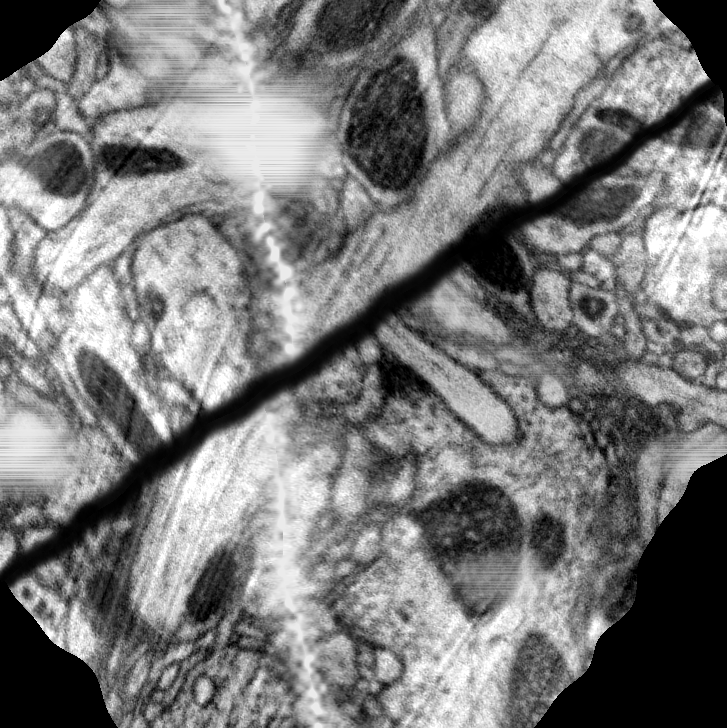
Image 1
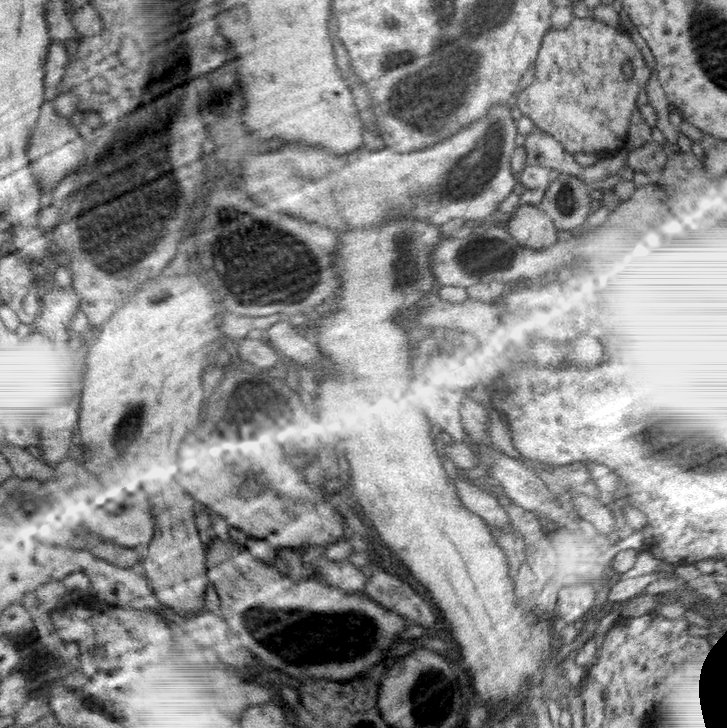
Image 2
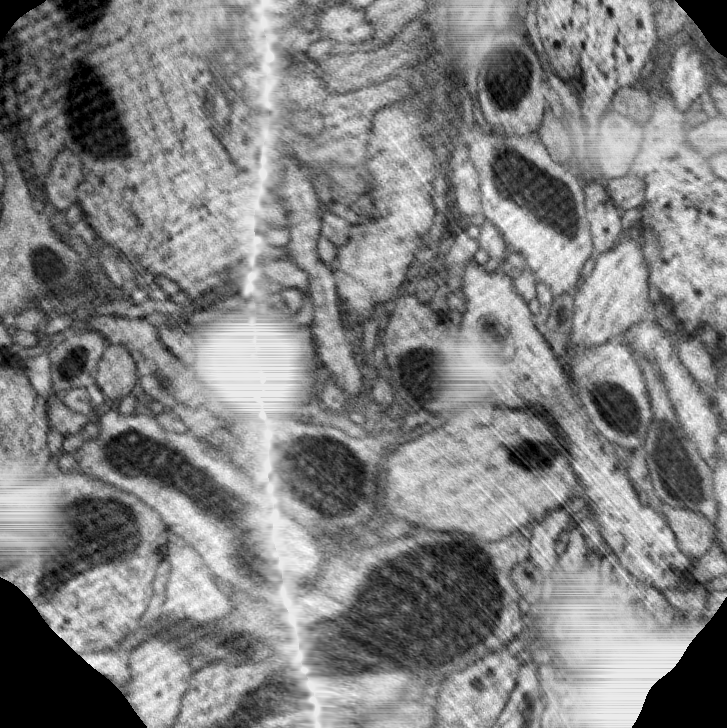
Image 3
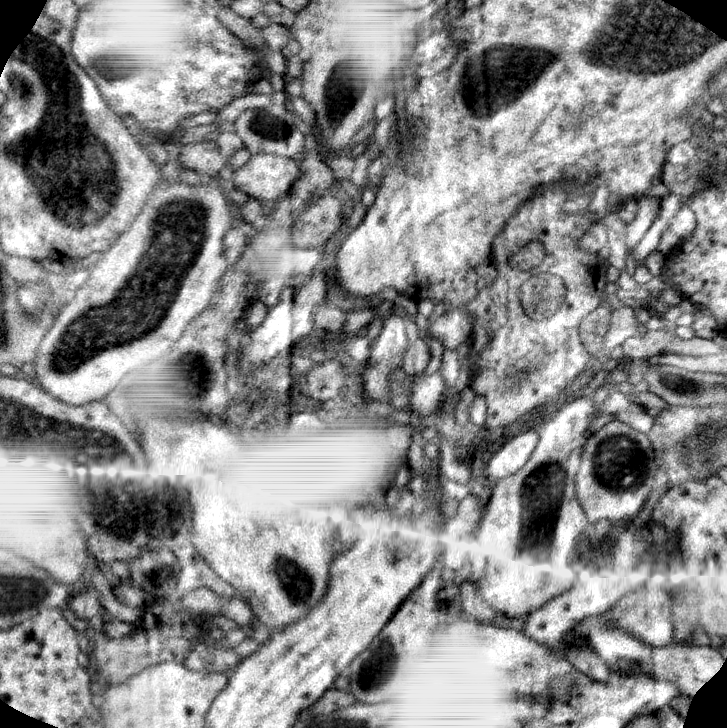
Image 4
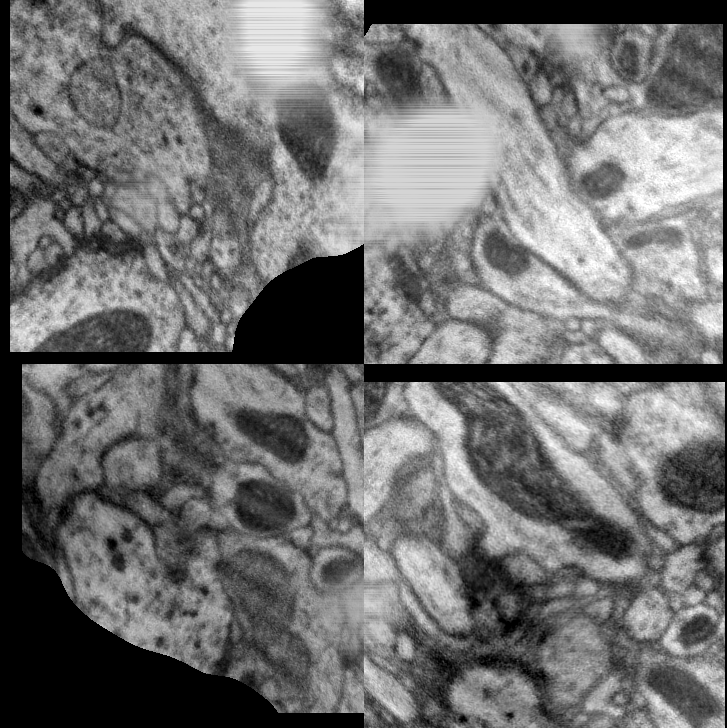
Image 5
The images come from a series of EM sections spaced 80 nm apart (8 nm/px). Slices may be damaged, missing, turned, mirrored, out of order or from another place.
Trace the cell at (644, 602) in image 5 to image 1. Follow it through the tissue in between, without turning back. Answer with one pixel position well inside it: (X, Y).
(551, 304)

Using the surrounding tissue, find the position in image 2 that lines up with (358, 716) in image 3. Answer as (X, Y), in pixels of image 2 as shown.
(101, 72)

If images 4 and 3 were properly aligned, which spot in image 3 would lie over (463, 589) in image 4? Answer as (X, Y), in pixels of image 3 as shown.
(551, 293)

